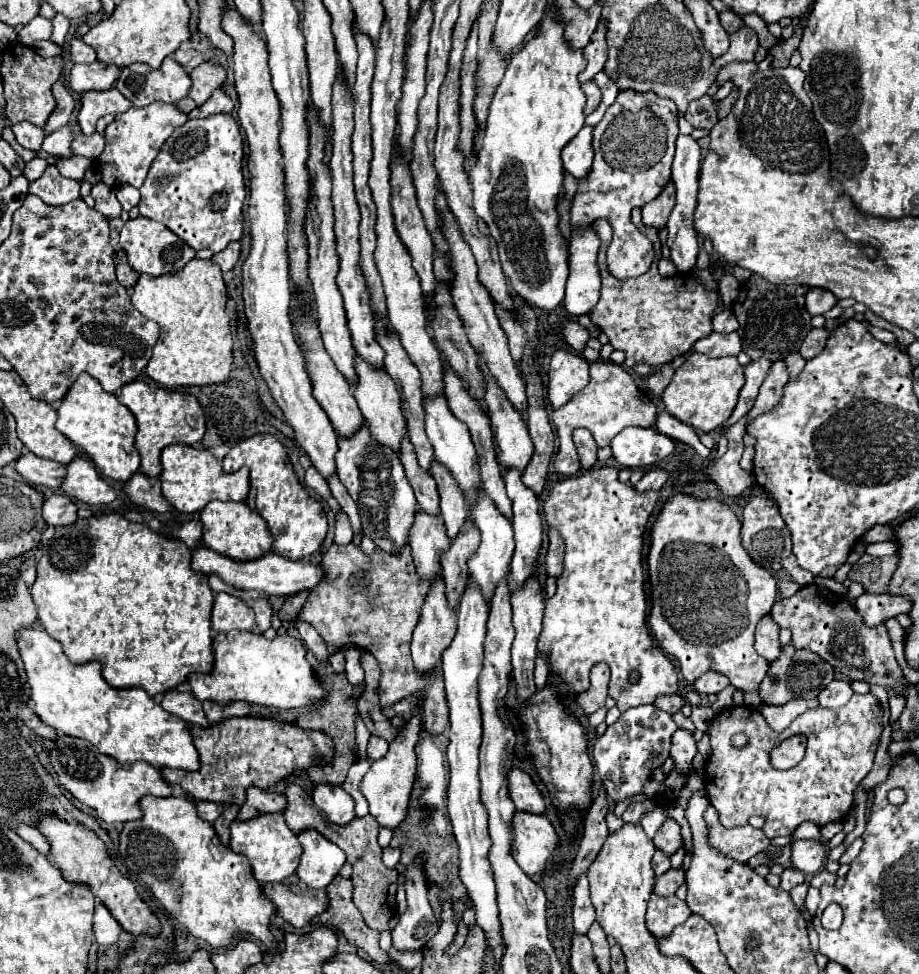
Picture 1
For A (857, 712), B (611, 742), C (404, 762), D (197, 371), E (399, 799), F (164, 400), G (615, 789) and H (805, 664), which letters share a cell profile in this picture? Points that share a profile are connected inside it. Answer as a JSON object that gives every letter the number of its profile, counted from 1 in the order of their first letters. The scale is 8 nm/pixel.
{"A":1,"B":2,"C":3,"D":4,"E":3,"F":5,"G":2,"H":6}

